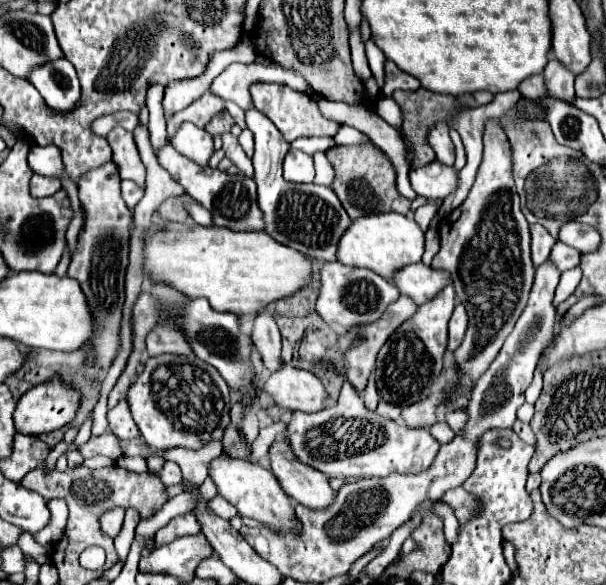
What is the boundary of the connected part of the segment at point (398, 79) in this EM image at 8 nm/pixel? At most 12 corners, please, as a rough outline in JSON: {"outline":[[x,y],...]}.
{"outline":[[386,61],[384,95],[396,89],[418,89],[418,79]]}

